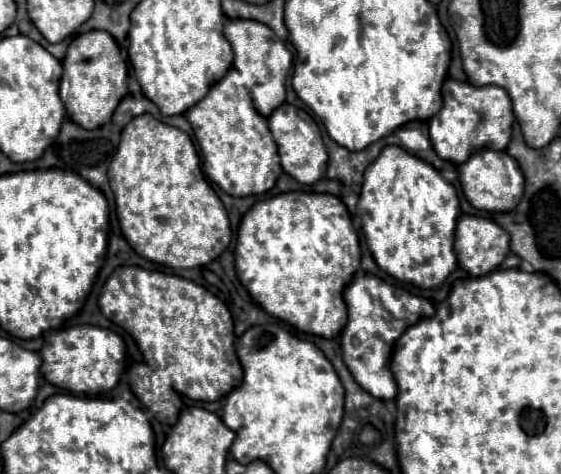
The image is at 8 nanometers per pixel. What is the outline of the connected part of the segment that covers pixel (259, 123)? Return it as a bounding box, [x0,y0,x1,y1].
[184,67,282,197]

